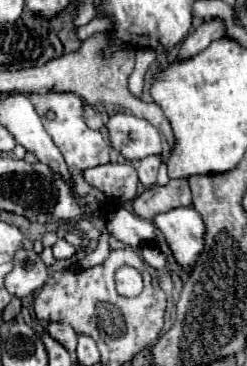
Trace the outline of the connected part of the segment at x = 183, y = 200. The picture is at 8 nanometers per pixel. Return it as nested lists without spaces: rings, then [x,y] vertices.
[[[171,179],[165,187],[151,187],[133,199],[133,211],[143,219],[153,219],[157,213],[191,205],[191,189],[187,179]]]

